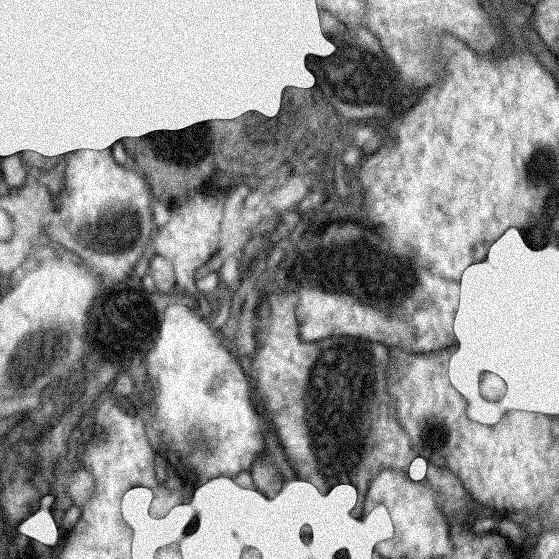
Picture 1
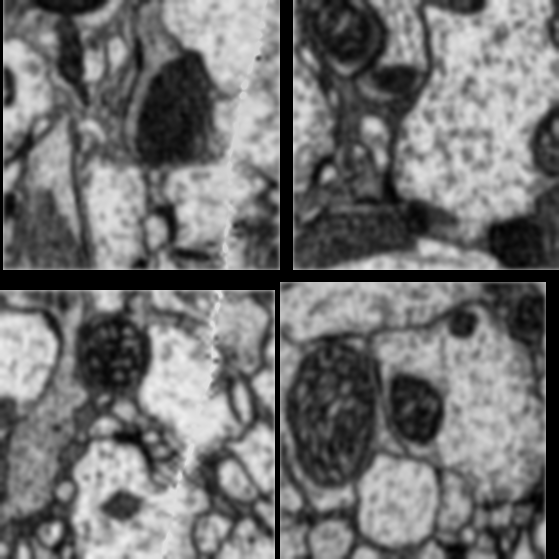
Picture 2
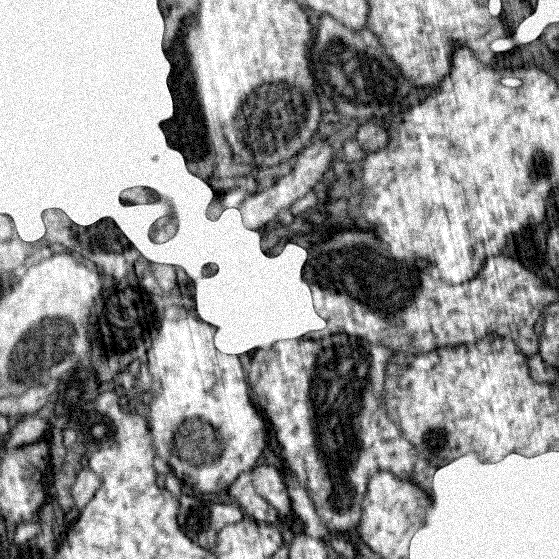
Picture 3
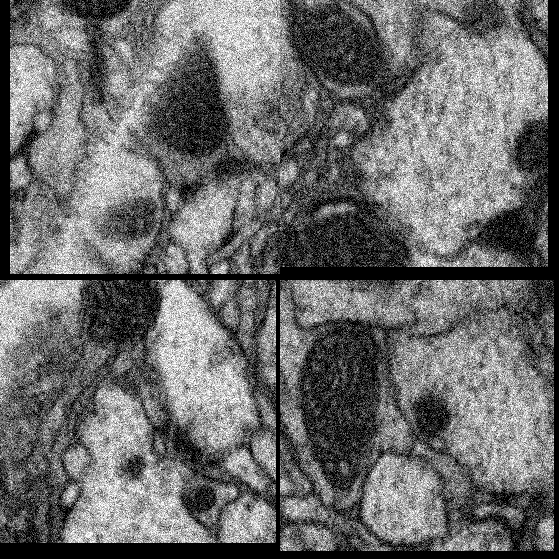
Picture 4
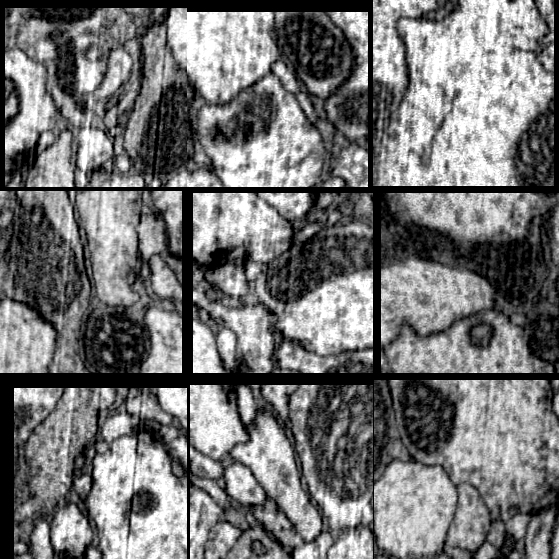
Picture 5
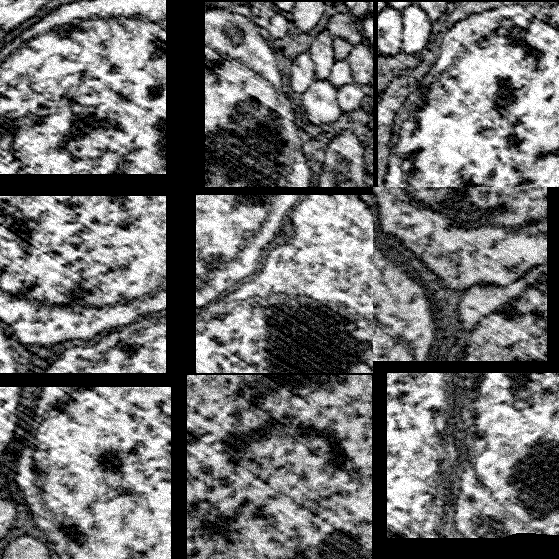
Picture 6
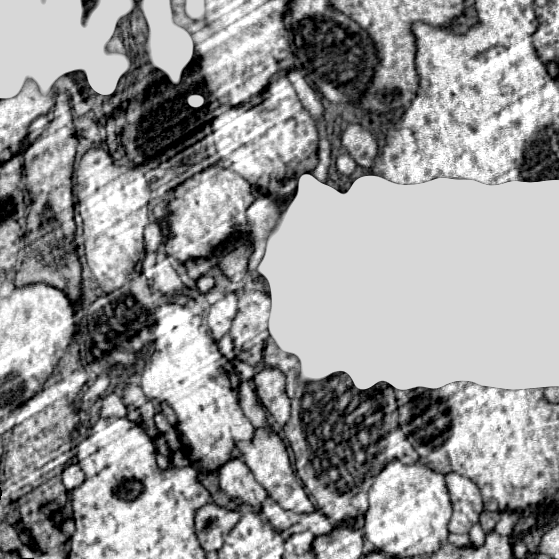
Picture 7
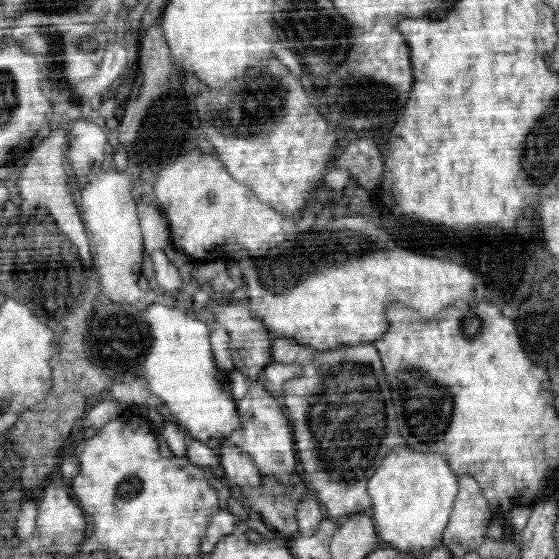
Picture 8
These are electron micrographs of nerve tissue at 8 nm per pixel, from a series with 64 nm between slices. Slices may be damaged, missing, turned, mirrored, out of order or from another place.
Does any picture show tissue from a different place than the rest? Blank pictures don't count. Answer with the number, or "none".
6

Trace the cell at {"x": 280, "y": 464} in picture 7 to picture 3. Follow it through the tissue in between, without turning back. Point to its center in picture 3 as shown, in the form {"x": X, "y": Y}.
{"x": 268, "y": 483}

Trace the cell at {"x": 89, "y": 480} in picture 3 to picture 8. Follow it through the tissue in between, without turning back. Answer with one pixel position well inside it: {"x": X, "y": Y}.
{"x": 72, "y": 466}

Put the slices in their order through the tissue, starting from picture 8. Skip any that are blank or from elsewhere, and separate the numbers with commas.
8, 5, 2, 7, 4, 1, 3

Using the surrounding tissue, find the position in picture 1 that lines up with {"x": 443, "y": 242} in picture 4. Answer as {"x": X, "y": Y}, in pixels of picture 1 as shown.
{"x": 450, "y": 262}

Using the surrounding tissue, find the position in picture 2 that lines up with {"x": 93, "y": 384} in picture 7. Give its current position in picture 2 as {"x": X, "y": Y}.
{"x": 87, "y": 401}

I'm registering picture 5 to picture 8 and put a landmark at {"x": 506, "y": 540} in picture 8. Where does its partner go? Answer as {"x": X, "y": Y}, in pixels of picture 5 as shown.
{"x": 507, "y": 547}

